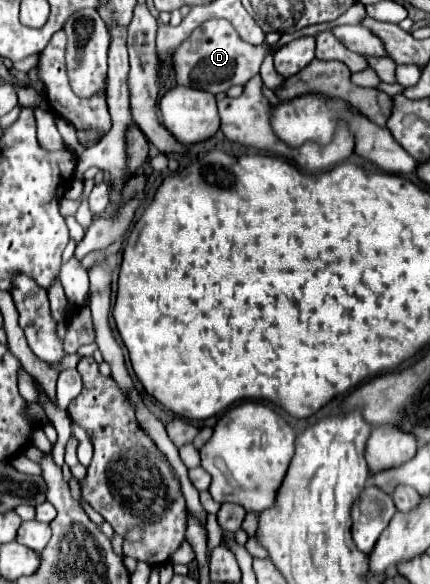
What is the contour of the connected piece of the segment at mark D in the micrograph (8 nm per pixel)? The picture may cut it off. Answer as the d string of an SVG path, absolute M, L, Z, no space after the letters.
M207 20L175 52L177 84L221 94L235 84L245 86L255 74L259 74L265 56L273 52L275 50L269 44L251 46L243 42L227 20Z

